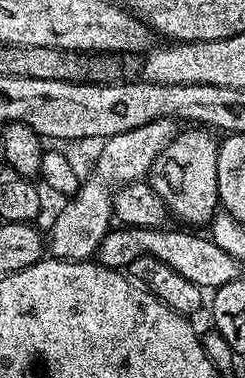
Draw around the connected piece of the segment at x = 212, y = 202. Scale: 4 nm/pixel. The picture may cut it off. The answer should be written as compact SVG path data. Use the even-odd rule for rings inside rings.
M184 128L177 133L166 148L154 160L151 170L148 171L146 179L153 192L164 201L165 208L168 209L169 215L173 219L177 218L177 223L189 222L189 227L200 228L200 225L211 223L212 217L218 212L218 164L216 163L217 139L204 128Z

